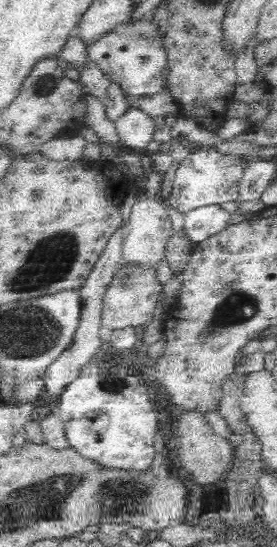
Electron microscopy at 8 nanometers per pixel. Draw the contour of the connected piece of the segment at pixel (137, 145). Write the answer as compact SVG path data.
M132 108L116 122L116 132L120 145L129 148L130 152L146 151L146 146L154 140L156 134L155 120L141 109Z

